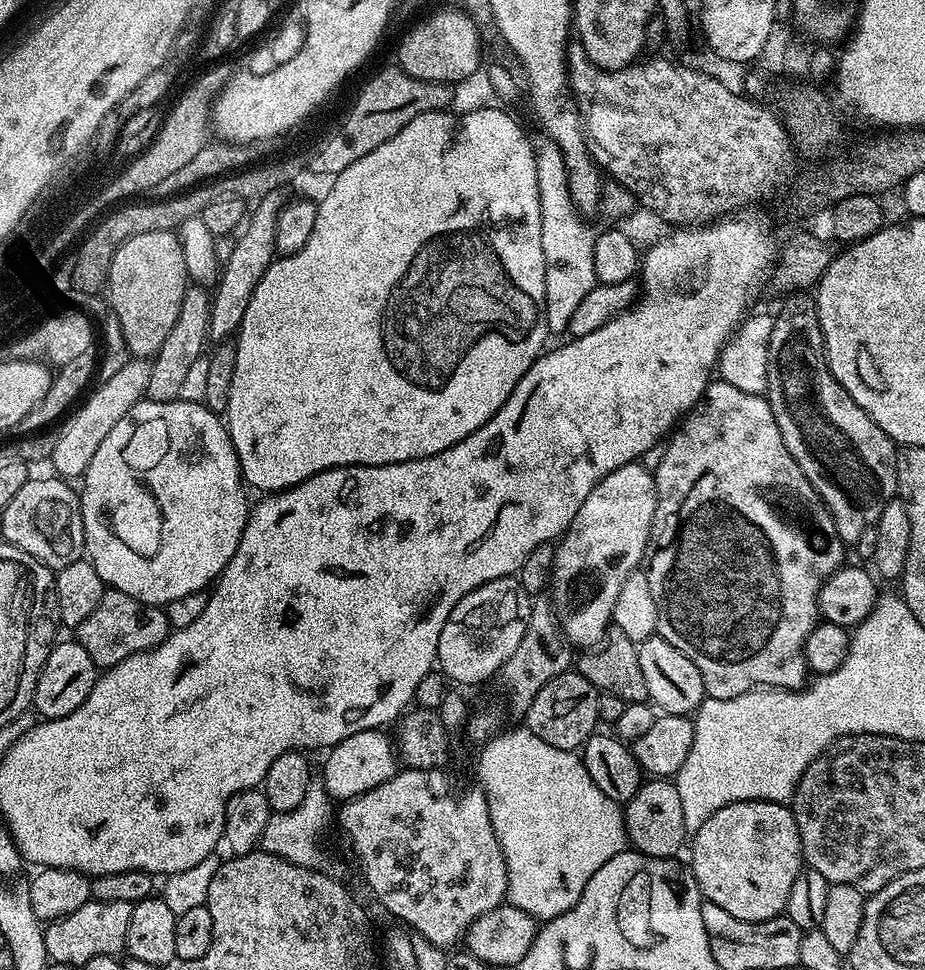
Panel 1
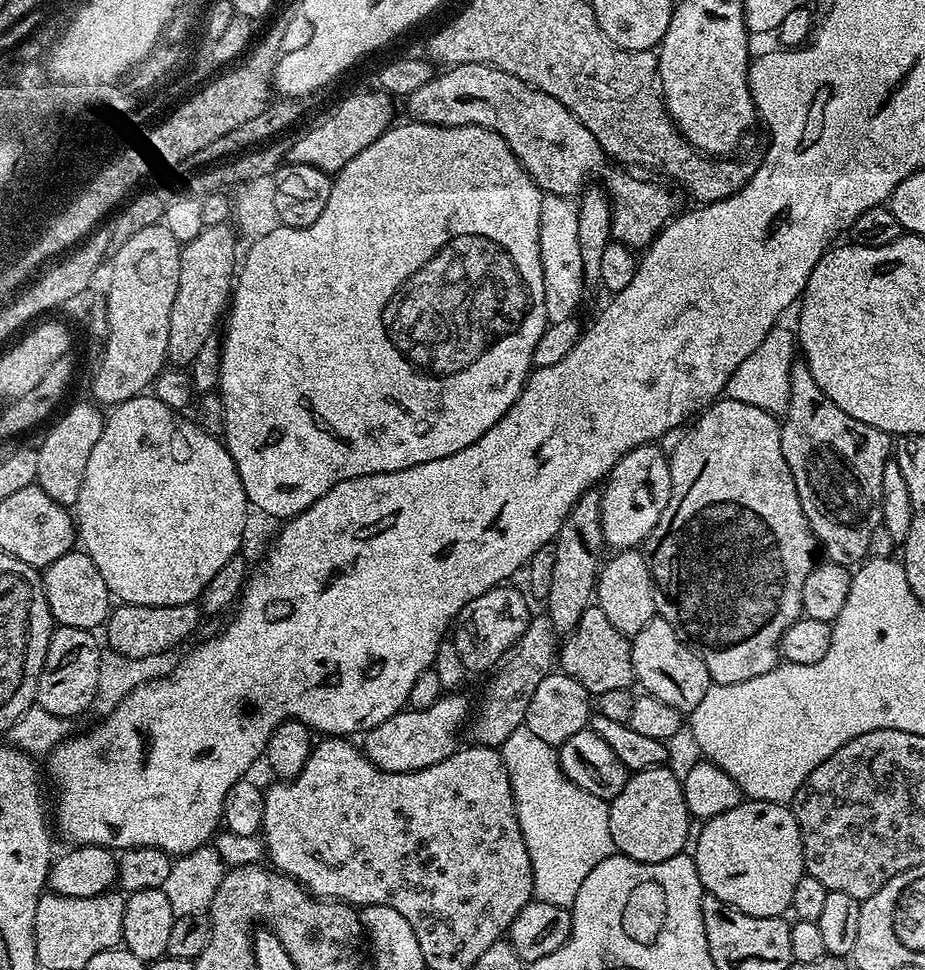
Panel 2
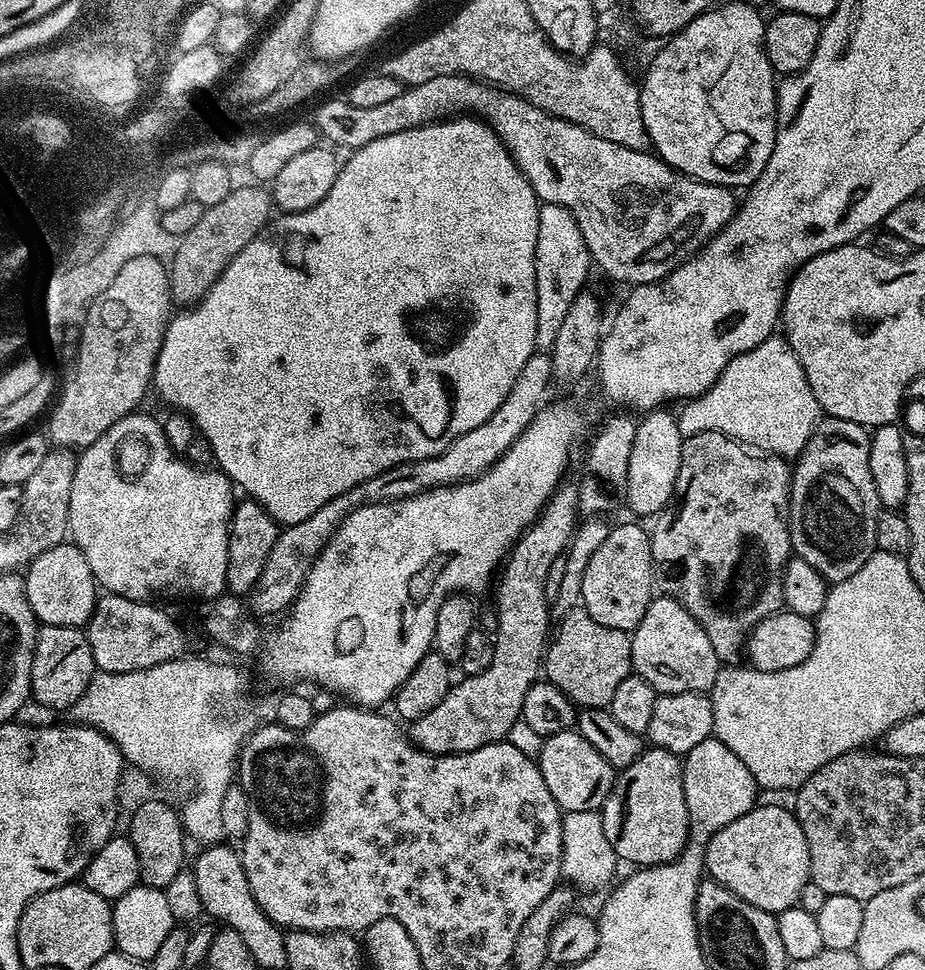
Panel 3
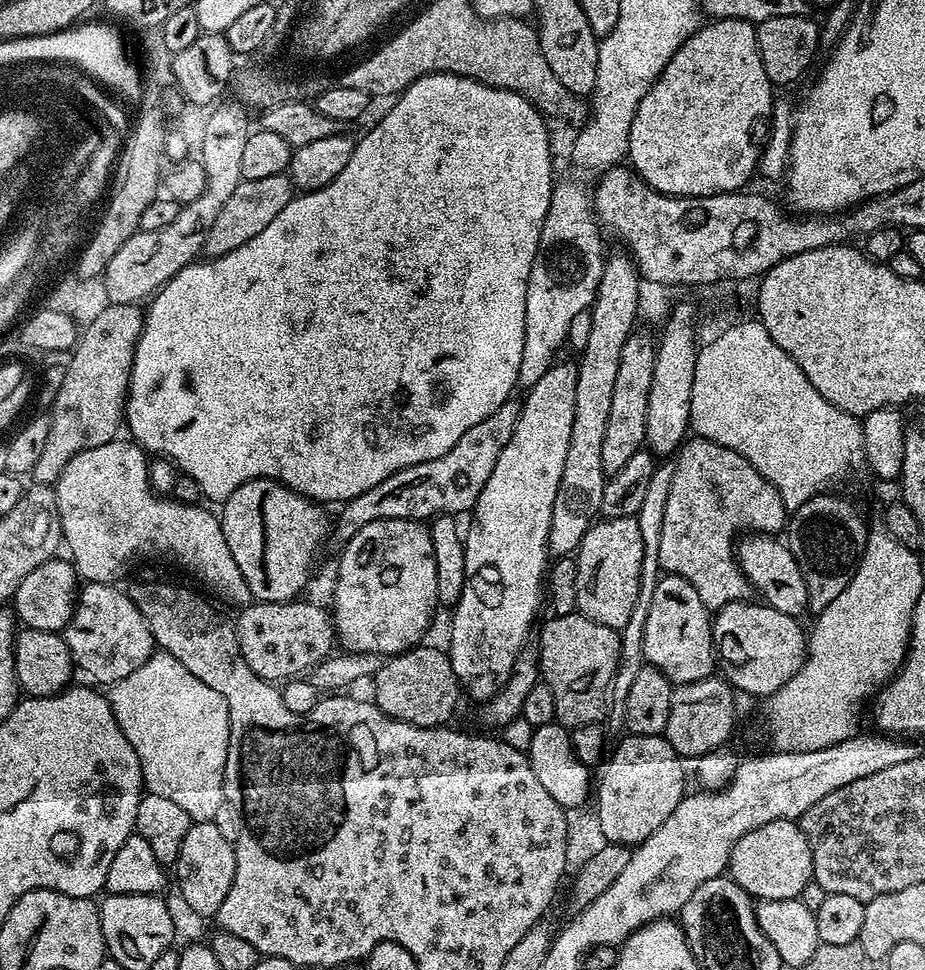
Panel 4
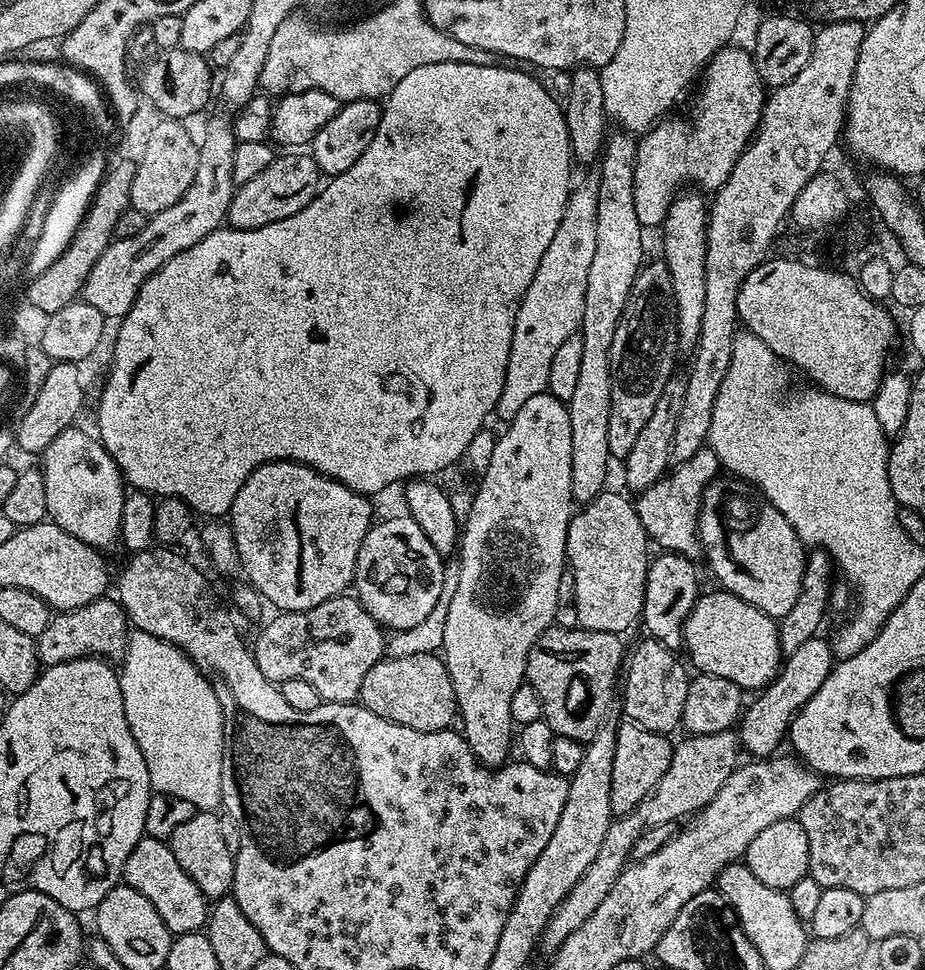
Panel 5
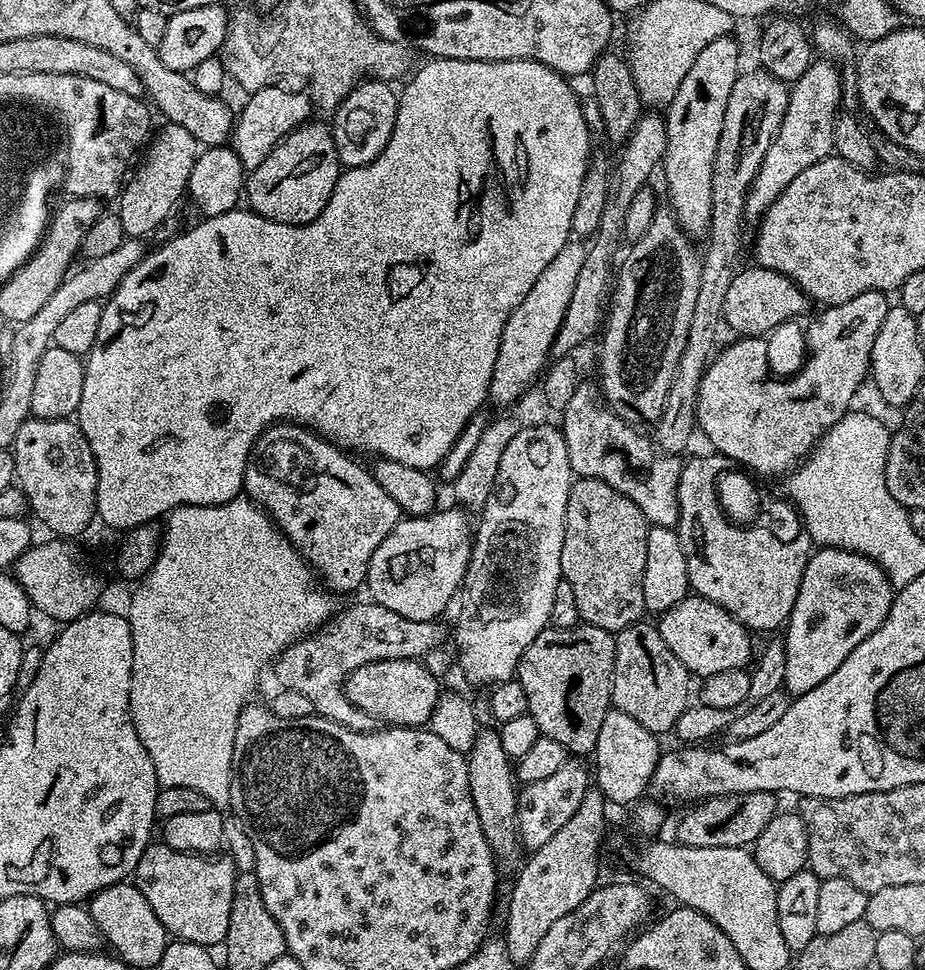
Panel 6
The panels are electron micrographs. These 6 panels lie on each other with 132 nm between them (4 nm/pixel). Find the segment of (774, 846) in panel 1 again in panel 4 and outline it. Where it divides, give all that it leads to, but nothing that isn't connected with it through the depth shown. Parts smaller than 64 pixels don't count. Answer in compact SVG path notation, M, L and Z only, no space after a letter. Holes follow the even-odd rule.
M795 820L766 822L766 826L758 826L758 830L750 830L734 842L726 872L757 901L795 900L812 880L810 842Z

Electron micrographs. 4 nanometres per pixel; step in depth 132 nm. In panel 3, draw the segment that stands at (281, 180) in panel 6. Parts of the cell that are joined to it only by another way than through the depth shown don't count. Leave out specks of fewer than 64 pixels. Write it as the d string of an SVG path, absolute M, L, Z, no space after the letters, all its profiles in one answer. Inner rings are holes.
M241 183L222 202L205 207L202 219L191 228L190 234L179 237L177 253L170 261L168 273L172 298L177 305L197 304L224 273L226 266L230 266L232 259L244 249L246 242L250 242L269 223L274 212L272 193L267 187L252 184Z

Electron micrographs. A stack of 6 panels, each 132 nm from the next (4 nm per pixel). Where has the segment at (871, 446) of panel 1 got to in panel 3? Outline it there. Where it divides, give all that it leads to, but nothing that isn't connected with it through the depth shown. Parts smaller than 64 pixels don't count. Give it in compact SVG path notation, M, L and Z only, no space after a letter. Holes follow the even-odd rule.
M830 416L817 423L816 431L794 460L790 505L792 551L802 562L810 562L810 566L814 566L814 570L818 570L829 585L858 574L872 553L877 551L876 520L882 509L878 490L874 490L874 477L870 474L871 441L869 429L864 425Z

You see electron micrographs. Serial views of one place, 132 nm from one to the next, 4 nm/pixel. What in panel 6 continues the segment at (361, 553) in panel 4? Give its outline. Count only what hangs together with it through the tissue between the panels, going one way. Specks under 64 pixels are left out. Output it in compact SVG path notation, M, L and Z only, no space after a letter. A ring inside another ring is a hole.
M441 507L428 516L401 518L394 530L390 530L386 538L382 538L382 544L378 546L378 550L374 550L374 556L368 563L366 581L366 588L372 591L371 599L375 603L386 606L386 610L394 610L394 614L402 614L402 618L436 620L447 610L448 603L457 599L470 562L474 524L471 519L468 521L469 513L463 507L453 507Z

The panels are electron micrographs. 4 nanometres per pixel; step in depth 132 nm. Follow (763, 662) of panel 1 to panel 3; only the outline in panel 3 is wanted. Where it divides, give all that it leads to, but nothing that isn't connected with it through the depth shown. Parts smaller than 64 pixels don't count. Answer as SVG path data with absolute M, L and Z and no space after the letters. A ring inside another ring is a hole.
M699 432L687 437L682 450L682 466L678 466L678 478L672 491L672 499L663 512L655 517L656 525L651 525L652 538L652 574L654 584L663 595L673 596L690 614L694 614L696 621L706 630L706 638L710 638L710 646L714 646L714 654L725 665L732 666L741 659L746 648L748 633L767 616L773 616L781 611L784 595L782 594L782 582L784 581L784 568L788 561L793 559L792 551L792 526L790 523L790 505L792 502L792 468L789 461L782 456L771 454L755 454L751 456L745 445L738 440L731 440L721 432Z

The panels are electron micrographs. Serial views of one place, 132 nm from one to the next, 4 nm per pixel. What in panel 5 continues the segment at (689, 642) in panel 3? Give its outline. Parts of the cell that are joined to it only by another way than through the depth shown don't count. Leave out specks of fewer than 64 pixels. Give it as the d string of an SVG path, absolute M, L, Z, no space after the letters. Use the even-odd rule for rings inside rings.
M667 550L651 557L646 574L646 590L644 591L644 610L642 625L649 637L662 646L676 650L683 645L684 627L690 610L696 605L697 596L701 595L700 580L696 577L696 568L687 556Z

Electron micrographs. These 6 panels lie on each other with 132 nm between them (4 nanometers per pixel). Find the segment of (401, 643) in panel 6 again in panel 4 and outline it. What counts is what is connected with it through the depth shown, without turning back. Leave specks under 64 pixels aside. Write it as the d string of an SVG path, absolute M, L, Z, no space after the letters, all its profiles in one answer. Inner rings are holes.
M297 598L295 600L289 600L283 604L265 604L263 602L253 602L247 606L239 609L240 617L235 617L234 623L236 625L236 637L238 638L238 646L240 647L240 653L242 658L246 658L246 666L250 666L250 670L254 670L254 674L258 674L262 679L269 682L283 682L291 680L293 678L301 677L303 674L308 674L316 665L322 663L325 659L333 655L334 649L337 647L338 637L336 634L336 626L334 623L334 617L327 607L319 608L316 604L307 604L304 598Z

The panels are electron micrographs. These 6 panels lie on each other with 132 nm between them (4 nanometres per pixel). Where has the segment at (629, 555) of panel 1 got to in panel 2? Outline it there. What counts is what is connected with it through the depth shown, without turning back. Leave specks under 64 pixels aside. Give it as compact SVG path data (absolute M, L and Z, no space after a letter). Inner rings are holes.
M650 443L627 452L612 467L600 497L600 525L604 543L609 549L623 550L643 545L654 526L658 526L658 518L662 518L662 510L666 502L670 502L668 462L669 457L662 449L655 443Z

